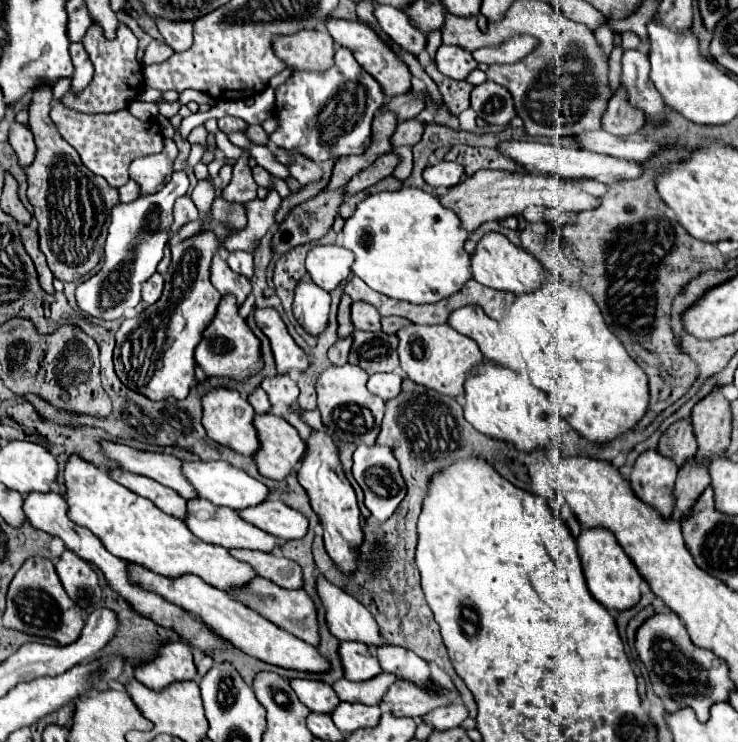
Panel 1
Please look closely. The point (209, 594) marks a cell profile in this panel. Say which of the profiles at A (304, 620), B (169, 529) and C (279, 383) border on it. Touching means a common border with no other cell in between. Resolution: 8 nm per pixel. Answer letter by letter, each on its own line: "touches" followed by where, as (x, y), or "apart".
A: touches (269, 620)
B: touches (177, 576)
C: apart

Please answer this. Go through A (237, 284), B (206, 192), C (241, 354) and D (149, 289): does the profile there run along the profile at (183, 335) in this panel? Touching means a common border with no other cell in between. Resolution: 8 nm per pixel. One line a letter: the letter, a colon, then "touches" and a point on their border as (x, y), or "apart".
A: touches (210, 278)
B: touches (210, 206)
C: touches (205, 329)
D: touches (161, 292)

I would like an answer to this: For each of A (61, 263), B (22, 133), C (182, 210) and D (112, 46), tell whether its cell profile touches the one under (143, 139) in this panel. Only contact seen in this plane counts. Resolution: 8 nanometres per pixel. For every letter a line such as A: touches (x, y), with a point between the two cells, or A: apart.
A: touches (77, 151)
B: apart
C: apart
D: touches (89, 113)

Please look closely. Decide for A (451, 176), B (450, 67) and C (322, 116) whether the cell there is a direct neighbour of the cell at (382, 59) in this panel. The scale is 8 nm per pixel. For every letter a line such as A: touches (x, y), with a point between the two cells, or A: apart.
A: apart
B: apart
C: touches (364, 69)

